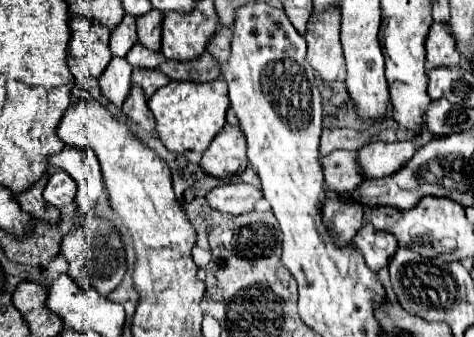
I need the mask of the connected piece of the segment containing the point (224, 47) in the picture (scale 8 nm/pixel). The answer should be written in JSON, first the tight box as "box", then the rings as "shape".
{"box":[206,27,232,65],"shape":[[[224,27],[224,29],[218,29],[216,35],[206,45],[206,51],[210,51],[210,55],[220,65],[224,65],[228,61],[228,55],[230,55],[230,39],[232,39],[232,31],[230,31],[230,27]]]}

